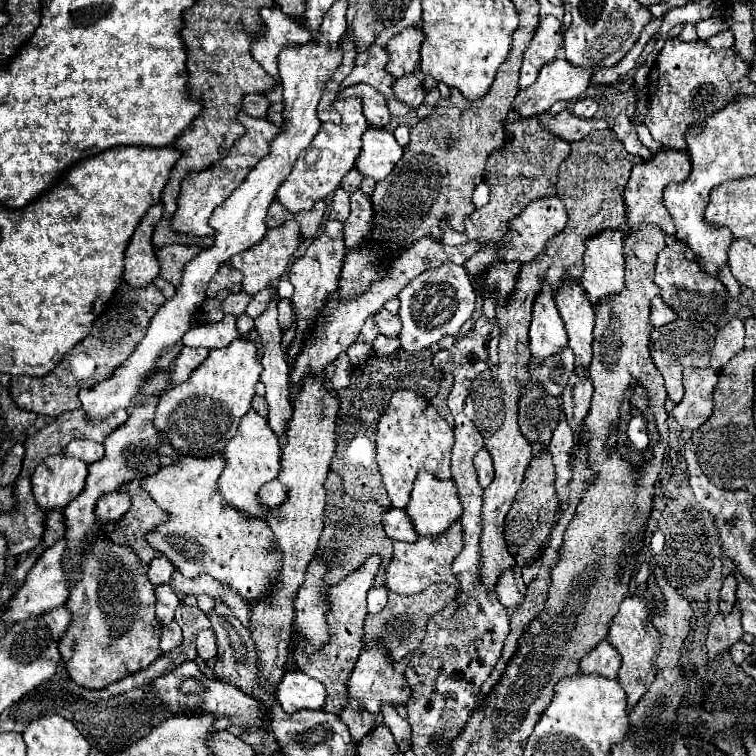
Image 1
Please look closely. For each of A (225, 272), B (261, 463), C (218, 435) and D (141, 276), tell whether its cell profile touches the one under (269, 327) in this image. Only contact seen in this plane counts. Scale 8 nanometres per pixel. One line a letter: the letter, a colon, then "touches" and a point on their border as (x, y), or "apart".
A: apart
B: touches (272, 430)
C: touches (259, 360)
D: apart

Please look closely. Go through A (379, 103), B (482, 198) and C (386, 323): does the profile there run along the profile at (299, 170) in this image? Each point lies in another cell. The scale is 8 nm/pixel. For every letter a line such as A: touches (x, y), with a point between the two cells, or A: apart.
A: touches (361, 107)
B: apart
C: apart

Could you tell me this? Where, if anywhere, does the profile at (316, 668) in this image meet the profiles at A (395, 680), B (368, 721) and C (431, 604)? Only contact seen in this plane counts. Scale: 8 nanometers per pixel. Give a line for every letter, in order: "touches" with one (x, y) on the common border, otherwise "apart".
A: touches (352, 672)
B: touches (344, 707)
C: touches (364, 631)

